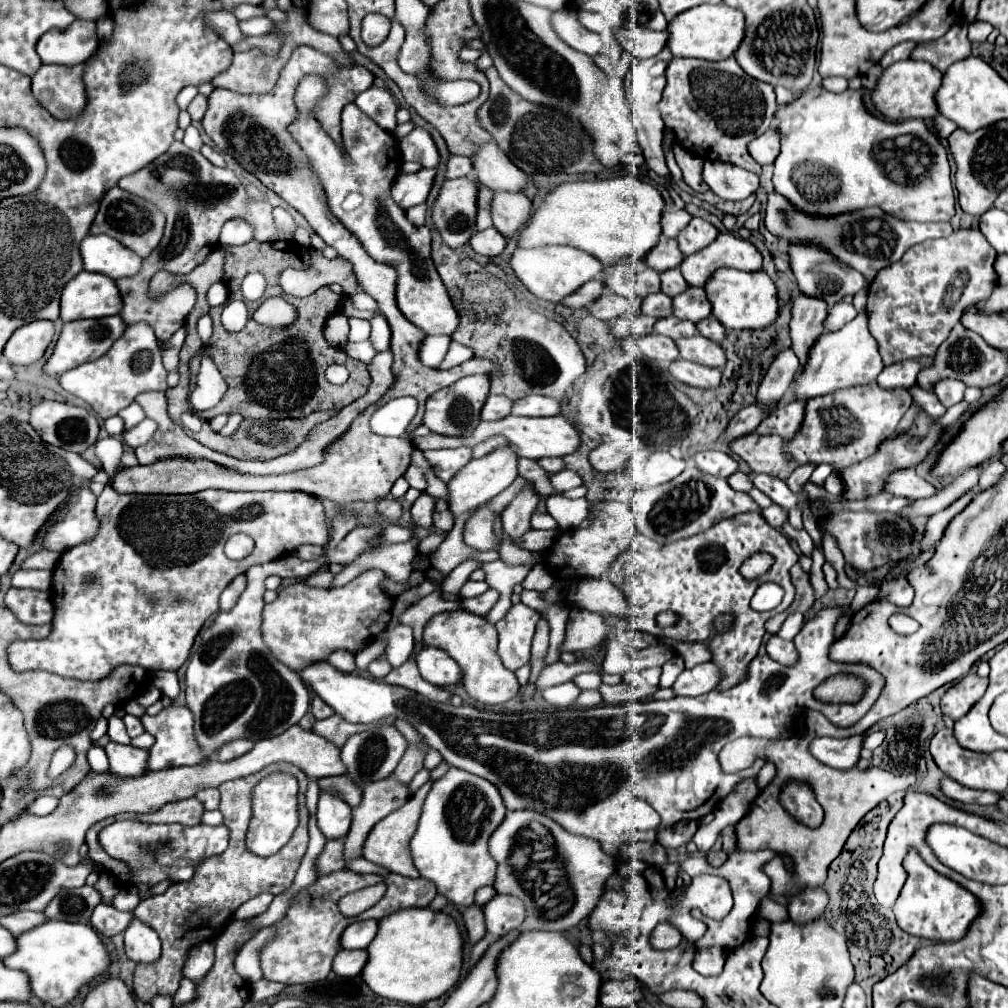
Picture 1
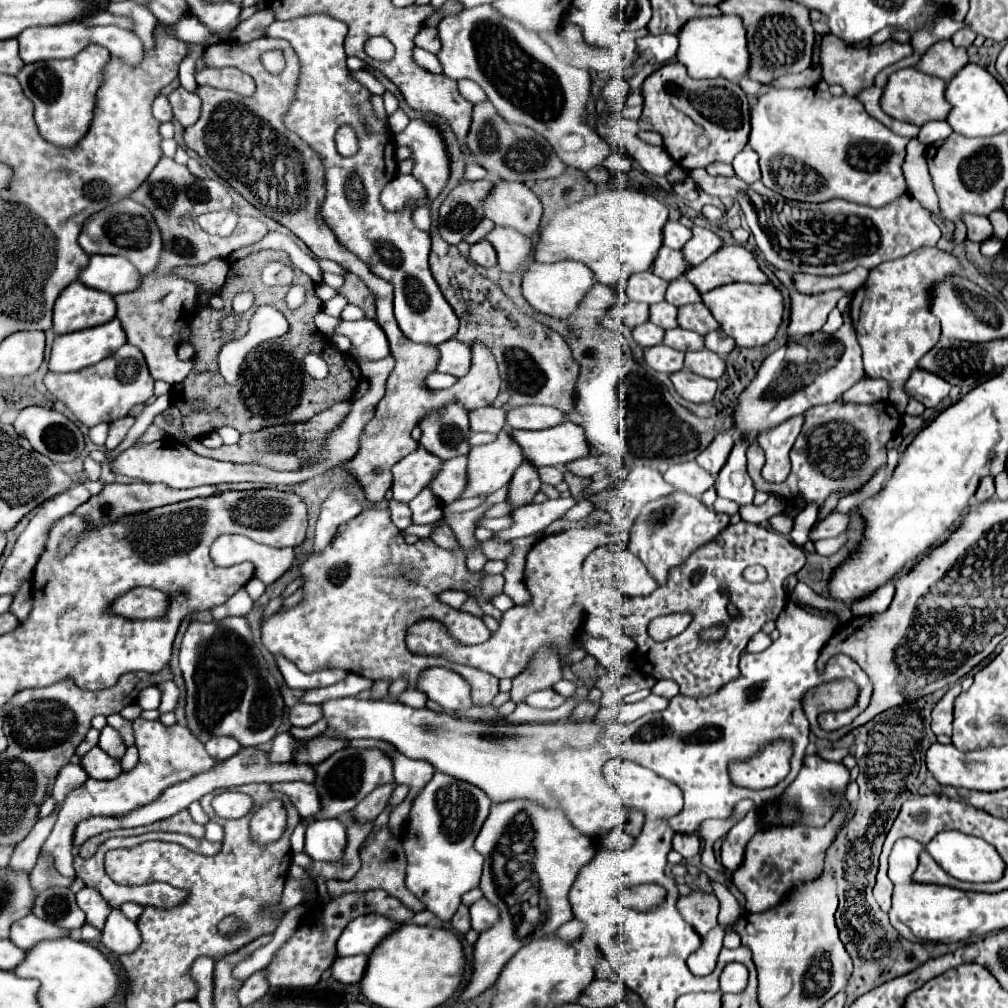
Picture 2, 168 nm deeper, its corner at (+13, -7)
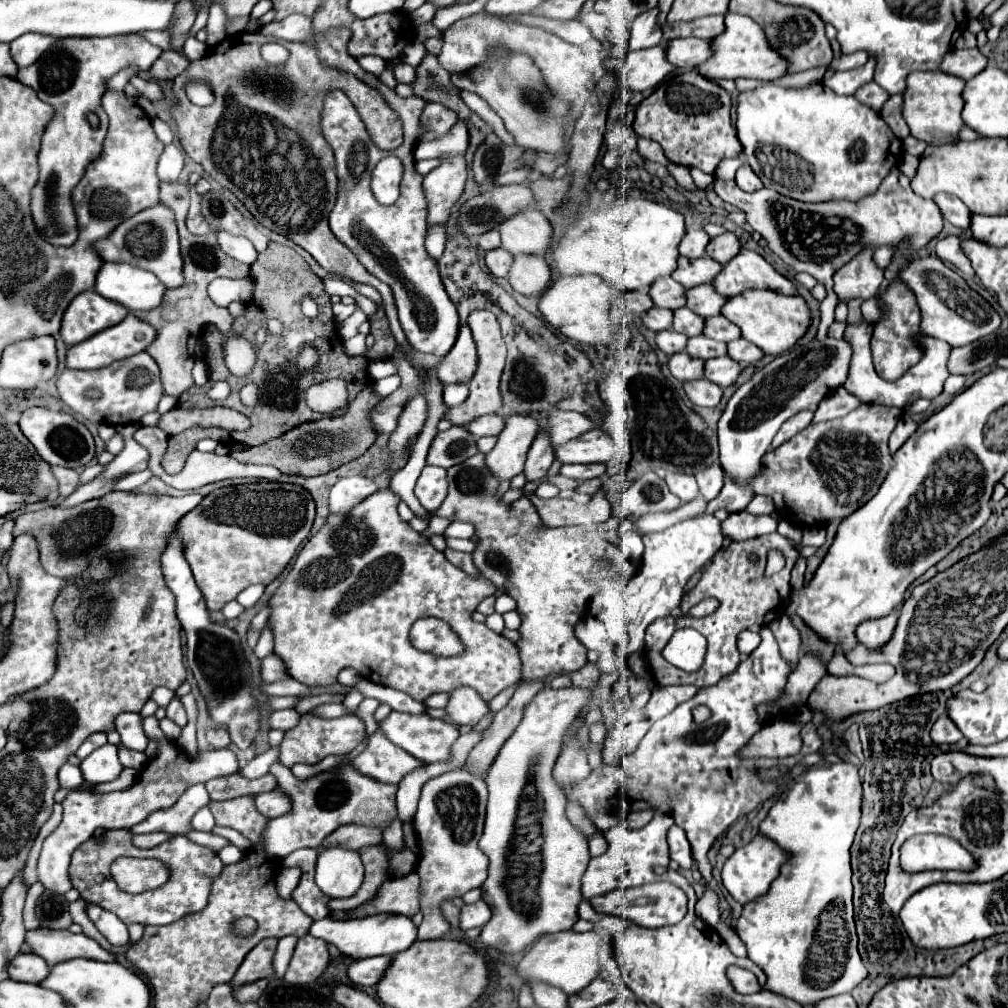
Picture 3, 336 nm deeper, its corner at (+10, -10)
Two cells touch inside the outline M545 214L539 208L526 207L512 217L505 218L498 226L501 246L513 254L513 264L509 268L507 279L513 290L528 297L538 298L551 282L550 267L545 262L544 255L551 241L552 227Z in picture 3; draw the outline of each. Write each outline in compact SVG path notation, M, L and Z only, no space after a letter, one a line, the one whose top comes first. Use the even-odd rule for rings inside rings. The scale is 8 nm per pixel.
M526 207L498 226L501 246L514 255L544 256L551 241L552 227L539 208Z
M518 254L513 256L507 279L513 290L528 297L538 298L551 282L552 272L544 256Z

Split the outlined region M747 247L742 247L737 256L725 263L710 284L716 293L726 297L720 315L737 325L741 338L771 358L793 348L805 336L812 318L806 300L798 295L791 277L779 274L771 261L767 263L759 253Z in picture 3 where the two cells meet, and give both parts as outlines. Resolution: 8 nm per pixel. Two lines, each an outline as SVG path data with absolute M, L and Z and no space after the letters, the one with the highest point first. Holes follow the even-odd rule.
M748 246L741 248L737 256L722 266L720 273L711 280L716 293L724 297L735 296L745 290L768 290L783 295L798 294L791 277L784 277L767 263L759 253L749 251Z
M749 289L727 297L720 315L737 325L741 338L750 341L762 353L771 358L793 348L805 336L811 324L806 300L798 294L783 295L768 290Z

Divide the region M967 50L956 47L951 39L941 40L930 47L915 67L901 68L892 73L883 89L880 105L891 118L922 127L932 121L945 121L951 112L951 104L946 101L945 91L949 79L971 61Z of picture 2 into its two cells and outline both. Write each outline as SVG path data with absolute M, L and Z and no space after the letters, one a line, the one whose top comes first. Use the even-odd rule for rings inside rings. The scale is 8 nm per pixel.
M951 39L941 40L925 52L915 67L920 72L942 78L948 83L949 79L954 78L971 61L968 53L971 53L970 50L956 47Z
M916 67L901 68L892 73L883 89L880 105L891 118L922 127L932 121L945 121L951 112L951 104L946 101L945 80L929 76L916 70Z

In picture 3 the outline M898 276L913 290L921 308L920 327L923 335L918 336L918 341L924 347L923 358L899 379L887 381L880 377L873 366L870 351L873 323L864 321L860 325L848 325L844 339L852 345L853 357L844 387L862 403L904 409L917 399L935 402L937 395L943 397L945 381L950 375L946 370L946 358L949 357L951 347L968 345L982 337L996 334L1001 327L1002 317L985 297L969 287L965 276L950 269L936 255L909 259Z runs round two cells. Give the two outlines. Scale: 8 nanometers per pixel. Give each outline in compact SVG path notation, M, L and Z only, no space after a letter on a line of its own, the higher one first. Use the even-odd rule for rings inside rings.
M936 255L909 259L898 276L915 293L921 308L920 327L924 336L942 339L950 347L960 347L992 336L1001 327L1002 317L989 301L969 287L965 276L950 269Z
M864 321L860 325L848 325L845 328L844 339L852 345L853 357L845 381L845 389L849 393L858 397L862 403L885 405L898 409L904 409L917 399L925 398L936 401L937 395L943 397L945 381L950 373L946 370L946 358L949 357L951 347L942 339L928 336L918 336L920 345L924 347L923 358L910 367L902 377L894 381L887 381L880 377L873 366L872 355L870 351L870 339L873 332L873 323Z

